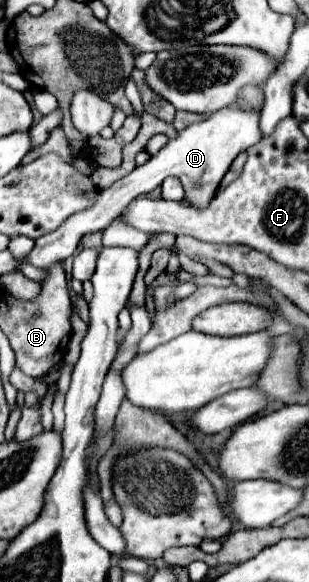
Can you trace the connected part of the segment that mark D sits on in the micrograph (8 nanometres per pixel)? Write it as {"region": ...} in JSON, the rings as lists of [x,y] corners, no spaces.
{"region":[[[225,107],[225,109],[209,115],[205,121],[189,125],[187,129],[179,131],[177,137],[171,139],[161,149],[161,153],[153,155],[145,165],[135,167],[129,175],[125,175],[113,187],[99,191],[93,205],[89,205],[87,209],[83,209],[79,213],[73,213],[69,219],[65,219],[59,225],[59,229],[39,237],[29,255],[29,263],[45,269],[51,263],[63,261],[65,257],[73,255],[77,249],[77,243],[81,241],[81,237],[85,233],[105,229],[113,219],[117,219],[123,213],[123,209],[125,209],[125,205],[129,205],[129,201],[153,191],[169,176],[181,179],[183,189],[185,189],[185,199],[193,207],[205,209],[211,203],[211,199],[215,197],[215,193],[221,185],[221,179],[227,173],[233,159],[241,151],[247,151],[251,145],[255,145],[259,139],[261,139],[259,113],[245,113],[243,109],[237,109],[237,107]]]}

